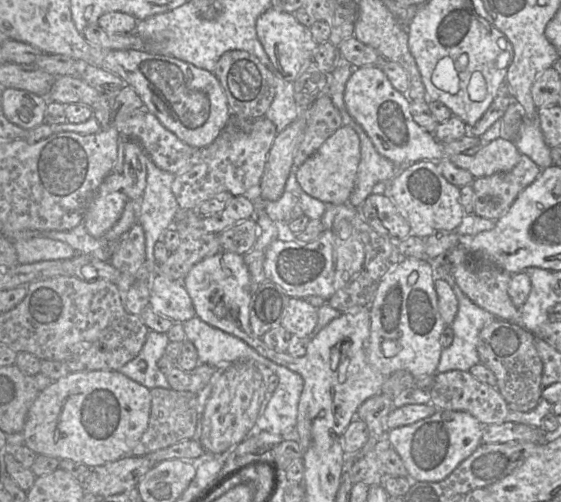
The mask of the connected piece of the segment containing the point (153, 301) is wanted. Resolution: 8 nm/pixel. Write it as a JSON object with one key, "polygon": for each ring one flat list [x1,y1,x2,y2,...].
{"polygon":[[155,274,151,280,149,306,174,323,184,323,196,316,192,300,182,281]]}

